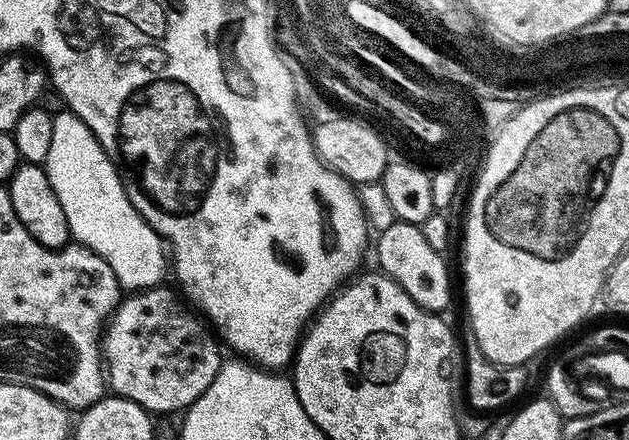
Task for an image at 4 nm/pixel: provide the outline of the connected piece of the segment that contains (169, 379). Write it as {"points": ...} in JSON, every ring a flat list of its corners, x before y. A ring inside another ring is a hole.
{"points":[[163,288,124,296,101,338,110,392,137,403,152,415,187,410,213,383,221,364,220,342,208,322,174,288]]}

